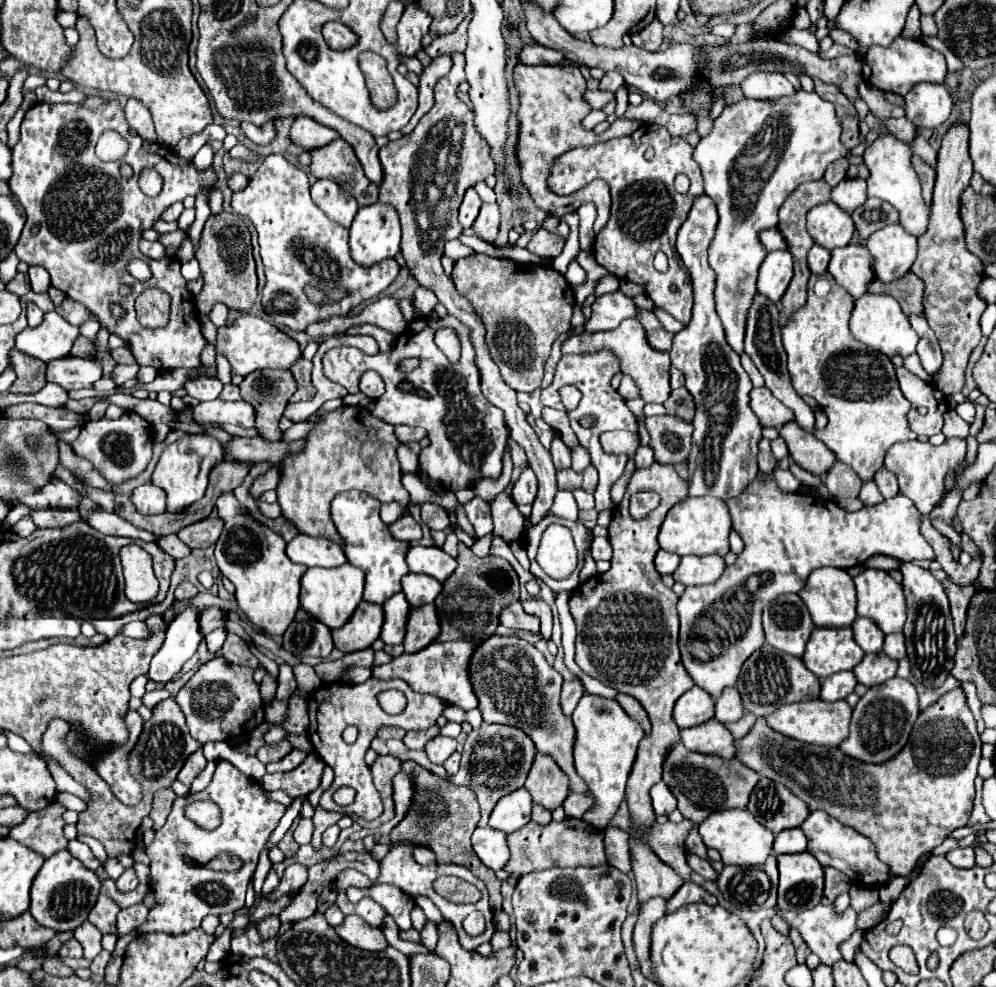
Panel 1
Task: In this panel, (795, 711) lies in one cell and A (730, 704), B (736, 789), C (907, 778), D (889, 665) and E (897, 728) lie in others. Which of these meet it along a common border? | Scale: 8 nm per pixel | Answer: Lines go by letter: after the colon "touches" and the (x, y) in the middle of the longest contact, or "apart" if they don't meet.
A: apart
B: apart
C: touches (795, 738)
D: apart
E: touches (848, 729)

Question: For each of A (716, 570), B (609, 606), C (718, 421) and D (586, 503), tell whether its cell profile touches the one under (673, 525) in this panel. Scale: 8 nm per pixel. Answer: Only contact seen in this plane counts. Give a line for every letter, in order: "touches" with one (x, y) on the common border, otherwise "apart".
A: touches (703, 555)
B: touches (664, 519)
C: touches (709, 495)
D: apart

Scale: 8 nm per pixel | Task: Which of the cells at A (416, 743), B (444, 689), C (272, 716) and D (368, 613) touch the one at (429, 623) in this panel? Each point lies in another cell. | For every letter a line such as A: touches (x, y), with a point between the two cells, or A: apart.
A: apart
B: touches (420, 649)
C: apart
D: apart

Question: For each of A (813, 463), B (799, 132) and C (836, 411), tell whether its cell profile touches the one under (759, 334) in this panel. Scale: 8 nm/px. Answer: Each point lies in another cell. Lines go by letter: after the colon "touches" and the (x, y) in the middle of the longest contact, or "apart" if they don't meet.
A: touches (801, 427)
B: touches (744, 320)
C: touches (786, 366)

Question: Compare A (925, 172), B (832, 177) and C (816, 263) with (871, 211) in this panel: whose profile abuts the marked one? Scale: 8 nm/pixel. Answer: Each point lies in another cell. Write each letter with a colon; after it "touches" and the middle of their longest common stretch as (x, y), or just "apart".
A: apart
B: apart
C: apart

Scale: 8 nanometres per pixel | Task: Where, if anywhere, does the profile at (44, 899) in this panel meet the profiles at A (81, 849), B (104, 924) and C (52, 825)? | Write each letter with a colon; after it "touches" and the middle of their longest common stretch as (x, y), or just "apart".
A: touches (79, 860)
B: touches (93, 906)
C: touches (55, 852)

